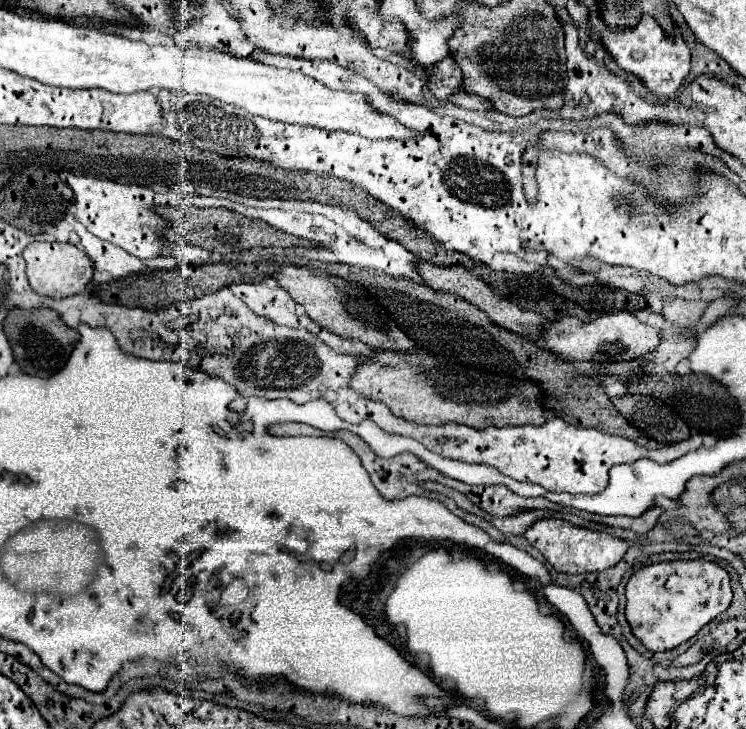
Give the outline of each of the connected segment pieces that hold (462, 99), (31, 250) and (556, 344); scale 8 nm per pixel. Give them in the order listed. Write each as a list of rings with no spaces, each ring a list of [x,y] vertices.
[[[458,90],[454,96],[450,96],[450,102],[468,108],[468,110],[492,110],[492,104],[488,100],[480,100],[480,96],[470,96],[464,90]]]
[[[32,242],[24,250],[24,260],[26,260],[26,274],[30,280],[30,288],[40,296],[66,298],[82,294],[86,290],[86,284],[92,280],[92,260],[72,244]]]
[[[616,312],[582,322],[574,316],[566,316],[554,322],[544,322],[542,330],[544,348],[562,360],[588,360],[588,362],[630,362],[642,354],[652,352],[660,344],[660,330],[650,328],[634,318],[630,312]]]

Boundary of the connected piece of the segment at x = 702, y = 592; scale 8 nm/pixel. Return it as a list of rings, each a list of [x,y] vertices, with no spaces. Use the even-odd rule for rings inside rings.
[[[710,560],[658,562],[640,568],[630,578],[626,598],[626,618],[634,636],[652,652],[672,650],[690,640],[702,626],[730,606],[730,574]]]

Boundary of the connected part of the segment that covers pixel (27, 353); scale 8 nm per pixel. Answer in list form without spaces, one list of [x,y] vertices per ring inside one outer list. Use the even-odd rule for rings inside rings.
[[[42,308],[42,310],[10,310],[8,318],[4,322],[4,330],[6,336],[14,348],[14,358],[16,364],[26,372],[26,374],[34,374],[34,376],[50,376],[56,374],[58,370],[64,368],[64,364],[68,362],[76,342],[80,340],[80,334],[72,328],[68,328],[60,316],[54,310]]]

